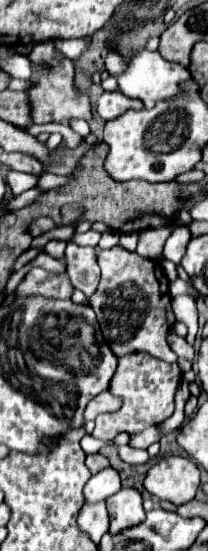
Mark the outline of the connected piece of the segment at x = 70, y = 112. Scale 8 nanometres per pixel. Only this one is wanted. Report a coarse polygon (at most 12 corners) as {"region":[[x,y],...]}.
{"region":[[51,42],[33,46],[31,62],[51,62],[27,90],[35,124],[89,120],[89,98],[75,90],[71,60]]}

